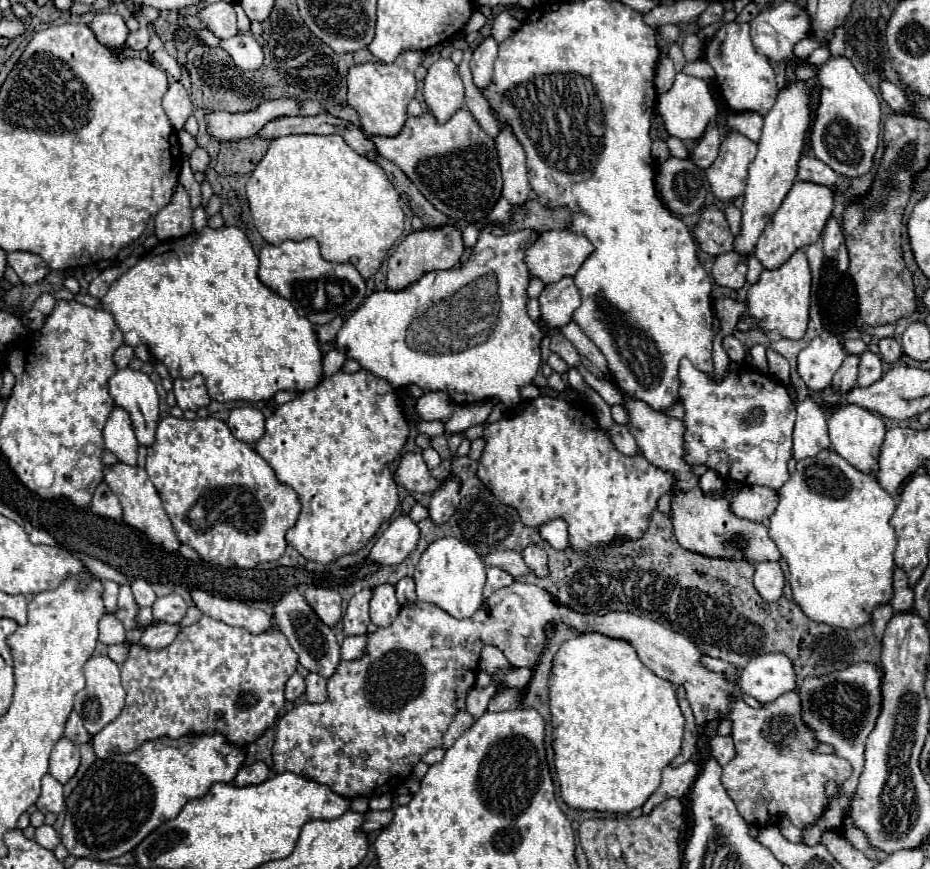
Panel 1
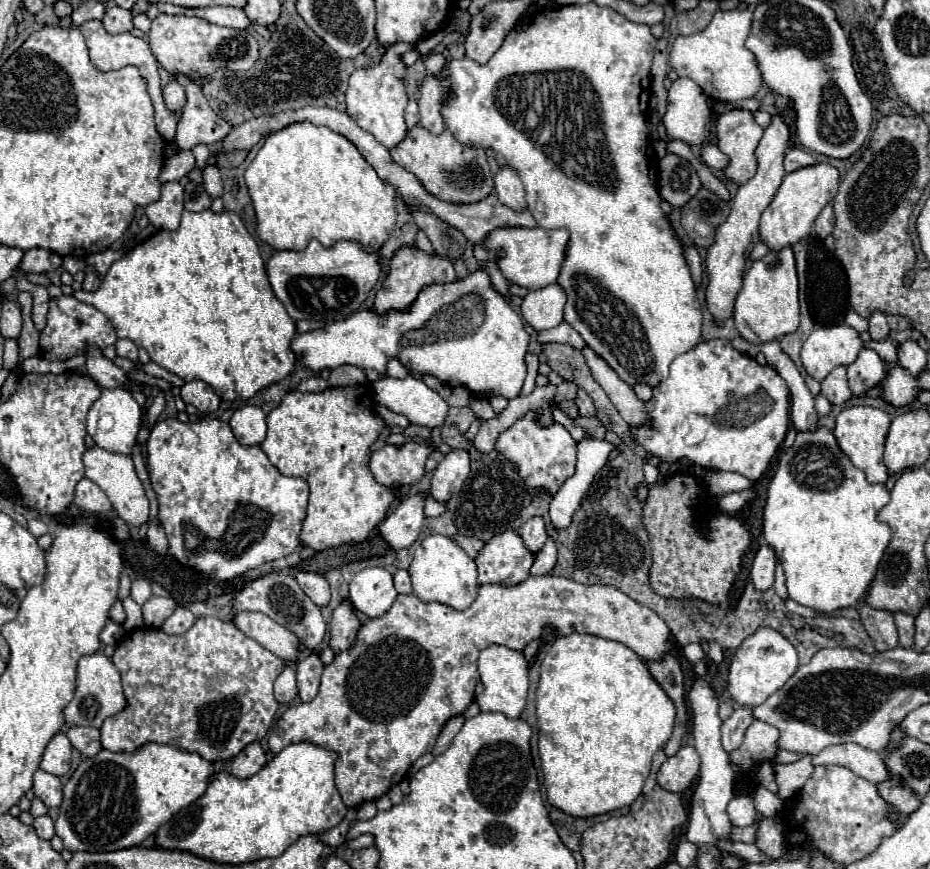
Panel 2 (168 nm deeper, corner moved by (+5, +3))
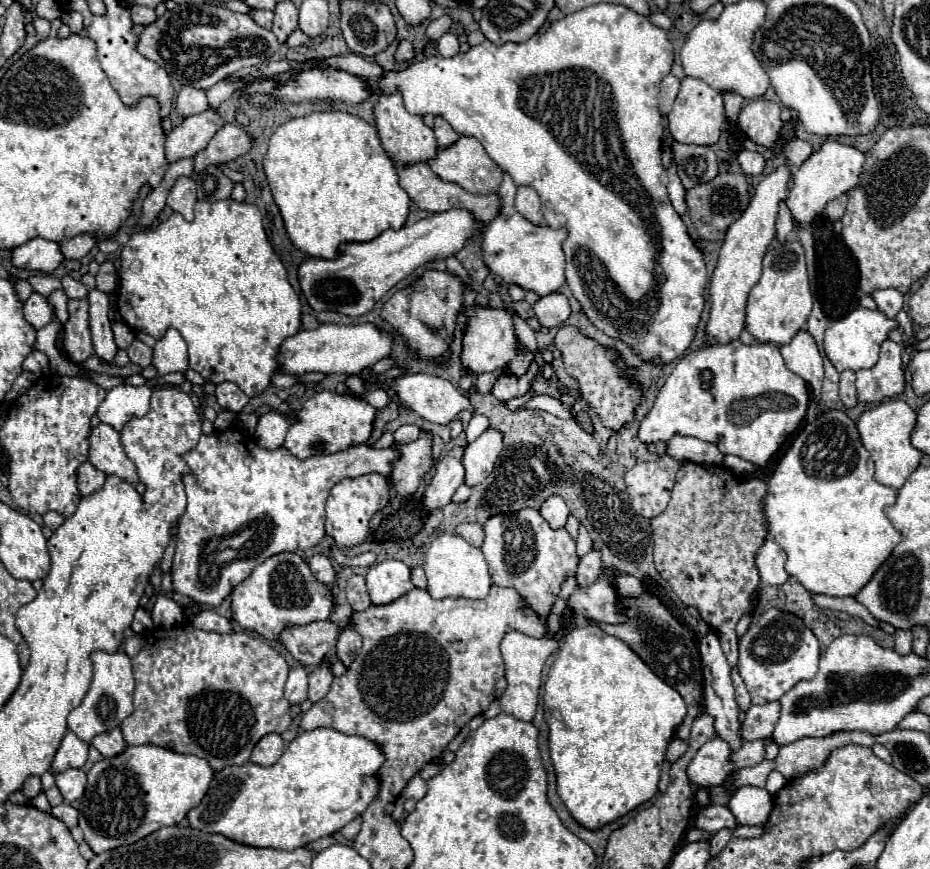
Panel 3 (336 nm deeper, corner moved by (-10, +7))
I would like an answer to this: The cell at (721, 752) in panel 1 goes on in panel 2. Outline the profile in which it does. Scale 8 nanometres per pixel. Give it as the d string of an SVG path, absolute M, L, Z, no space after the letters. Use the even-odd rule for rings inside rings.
M739 707L733 711L733 715L723 721L721 725L721 745L727 753L731 753L733 749L737 749L743 741L745 729L749 727L749 723L753 721L751 709L749 707Z

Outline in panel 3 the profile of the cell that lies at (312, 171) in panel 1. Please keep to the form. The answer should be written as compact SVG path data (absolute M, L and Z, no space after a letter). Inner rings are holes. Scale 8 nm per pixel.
M316 111L280 125L270 137L264 171L294 247L310 257L336 259L338 245L366 243L386 229L400 229L410 211L410 197L398 183L394 161L384 151L376 127L344 111Z

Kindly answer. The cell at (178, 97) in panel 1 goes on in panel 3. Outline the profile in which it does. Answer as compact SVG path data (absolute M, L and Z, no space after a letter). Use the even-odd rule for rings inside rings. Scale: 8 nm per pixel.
M184 85L182 91L178 93L176 99L176 111L180 117L192 117L196 113L202 113L208 109L208 99L206 99L206 91L196 89L192 85Z

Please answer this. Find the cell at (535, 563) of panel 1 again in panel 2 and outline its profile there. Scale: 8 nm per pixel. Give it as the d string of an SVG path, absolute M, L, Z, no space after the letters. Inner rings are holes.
M533 517L529 519L521 529L519 535L523 539L523 545L531 551L531 553L539 553L541 547L547 541L547 533L545 533L545 523L541 517Z

